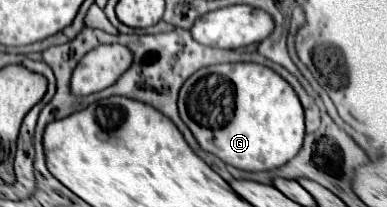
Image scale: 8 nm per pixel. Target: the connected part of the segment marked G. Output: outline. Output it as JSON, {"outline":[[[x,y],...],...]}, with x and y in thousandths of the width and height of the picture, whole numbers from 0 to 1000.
{"outline":[[[579,304],[512,333],[465,430],[460,527],[512,700],[625,826],[703,826],[765,758],[791,662],[786,527],[718,353],[667,304]]]}

